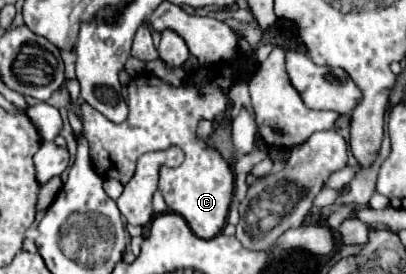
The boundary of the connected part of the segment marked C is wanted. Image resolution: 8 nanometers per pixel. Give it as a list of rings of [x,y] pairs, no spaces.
[[[228,64],[215,66],[222,66],[222,73],[219,74],[217,68],[205,68],[203,82],[195,82],[197,76],[191,74],[180,87],[171,86],[153,74],[135,76],[129,82],[129,116],[121,124],[113,124],[87,102],[81,104],[79,116],[83,124],[83,136],[91,148],[91,164],[95,172],[101,178],[107,178],[109,174],[117,176],[123,186],[133,178],[137,158],[141,154],[179,146],[185,152],[185,160],[177,168],[159,168],[159,190],[169,210],[183,216],[193,234],[205,240],[223,230],[235,180],[229,162],[207,144],[207,138],[197,138],[199,120],[213,122],[215,116],[227,108],[229,88],[237,78],[237,72]]]

